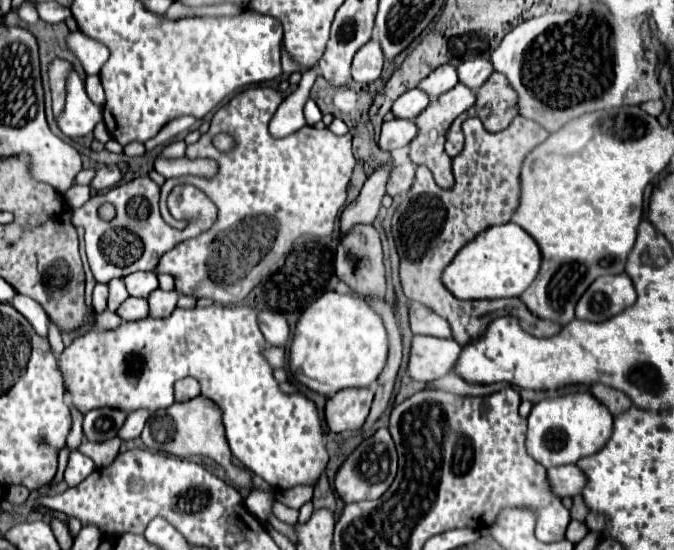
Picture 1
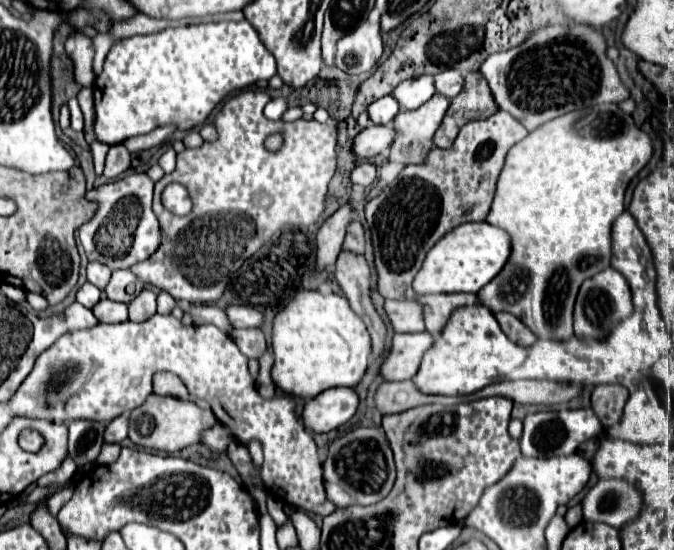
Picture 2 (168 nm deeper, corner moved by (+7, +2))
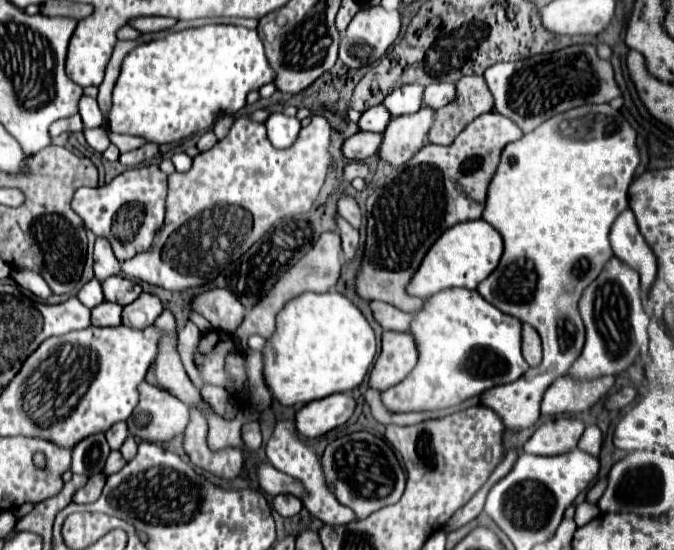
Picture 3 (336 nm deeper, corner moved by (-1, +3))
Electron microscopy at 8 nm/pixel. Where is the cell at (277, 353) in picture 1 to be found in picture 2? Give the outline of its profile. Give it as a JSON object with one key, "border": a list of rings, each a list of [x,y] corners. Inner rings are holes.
{"border":[[[260,328],[232,330],[230,334],[246,358],[260,358],[266,350],[266,338]]]}

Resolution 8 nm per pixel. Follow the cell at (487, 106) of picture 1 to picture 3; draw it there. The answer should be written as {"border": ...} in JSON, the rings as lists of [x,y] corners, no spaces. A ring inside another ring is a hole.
{"border":[[[462,77],[456,83],[456,99],[436,111],[436,121],[428,133],[430,143],[450,145],[468,123],[490,109],[494,109],[494,97],[488,91],[484,77]]]}

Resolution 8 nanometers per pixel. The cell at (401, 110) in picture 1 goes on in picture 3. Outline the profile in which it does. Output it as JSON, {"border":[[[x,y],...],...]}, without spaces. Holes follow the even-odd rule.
{"border":[[[376,105],[368,111],[362,113],[360,117],[360,131],[374,131],[374,133],[384,133],[386,125],[390,123],[390,113],[386,113],[384,105]]]}

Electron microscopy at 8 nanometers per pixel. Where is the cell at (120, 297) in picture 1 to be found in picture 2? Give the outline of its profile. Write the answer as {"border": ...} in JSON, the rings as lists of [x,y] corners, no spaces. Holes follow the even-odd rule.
{"border":[[[88,262],[88,282],[94,284],[96,288],[104,290],[106,286],[106,280],[110,280],[110,274],[112,270],[100,262]]]}

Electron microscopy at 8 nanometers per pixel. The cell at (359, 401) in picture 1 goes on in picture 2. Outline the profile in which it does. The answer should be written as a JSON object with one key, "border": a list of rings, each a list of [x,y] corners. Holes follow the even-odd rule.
{"border":[[[330,388],[308,400],[302,410],[302,424],[312,432],[330,432],[346,424],[358,408],[352,388]]]}

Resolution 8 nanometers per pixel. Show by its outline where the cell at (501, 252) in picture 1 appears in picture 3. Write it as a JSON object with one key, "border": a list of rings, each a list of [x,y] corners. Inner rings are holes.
{"border":[[[484,219],[458,223],[442,233],[438,241],[432,245],[432,249],[426,253],[420,269],[412,277],[408,285],[408,293],[416,297],[430,297],[442,289],[450,287],[464,287],[464,289],[476,289],[500,263],[504,251],[504,241],[500,233],[486,223]]]}

